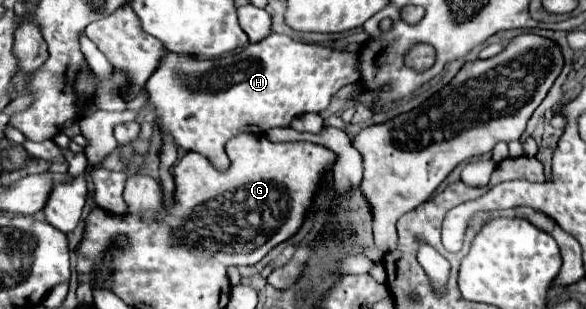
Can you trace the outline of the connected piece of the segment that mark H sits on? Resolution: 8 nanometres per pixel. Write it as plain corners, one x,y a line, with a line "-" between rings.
272,33
258,43
250,43
240,53
222,55
218,59
194,59
188,55
168,53
154,75
148,79
148,103
156,107
156,119
162,129
172,133
176,143
186,151
206,155
218,169
226,169
224,145
240,133
264,133
274,127
288,127
296,115
320,113
330,99
348,83
358,79
350,53
332,51
328,47
306,45
288,35

